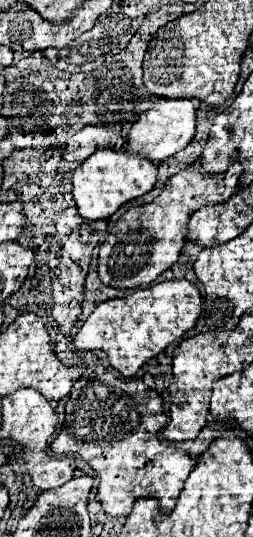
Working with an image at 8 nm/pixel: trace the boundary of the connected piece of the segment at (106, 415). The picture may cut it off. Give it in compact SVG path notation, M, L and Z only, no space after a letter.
M147 373L141 379L123 379L119 383L119 387L113 387L103 381L87 381L83 383L83 389L79 387L77 391L73 391L65 405L65 427L51 443L51 451L55 455L79 455L85 463L89 463L91 469L97 471L97 501L111 517L127 517L133 509L133 503L141 497L153 497L159 501L177 497L193 469L193 459L185 451L161 439L167 417L163 413L161 397L155 391L153 377Z

